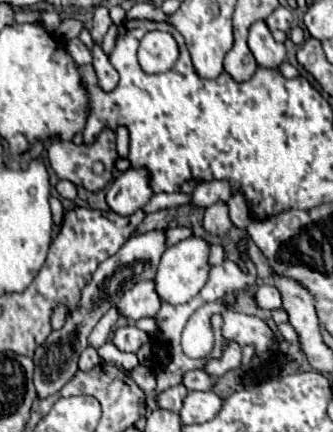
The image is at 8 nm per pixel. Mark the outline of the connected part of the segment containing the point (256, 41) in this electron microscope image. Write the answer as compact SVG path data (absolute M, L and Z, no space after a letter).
M257 21L249 29L249 49L253 51L257 63L267 69L277 69L287 59L287 49L283 43L277 43L267 29L265 21Z

